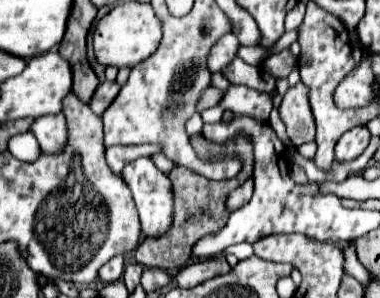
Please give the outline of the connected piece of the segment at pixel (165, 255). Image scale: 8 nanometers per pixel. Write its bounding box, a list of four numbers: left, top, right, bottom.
[135,167,239,269]

